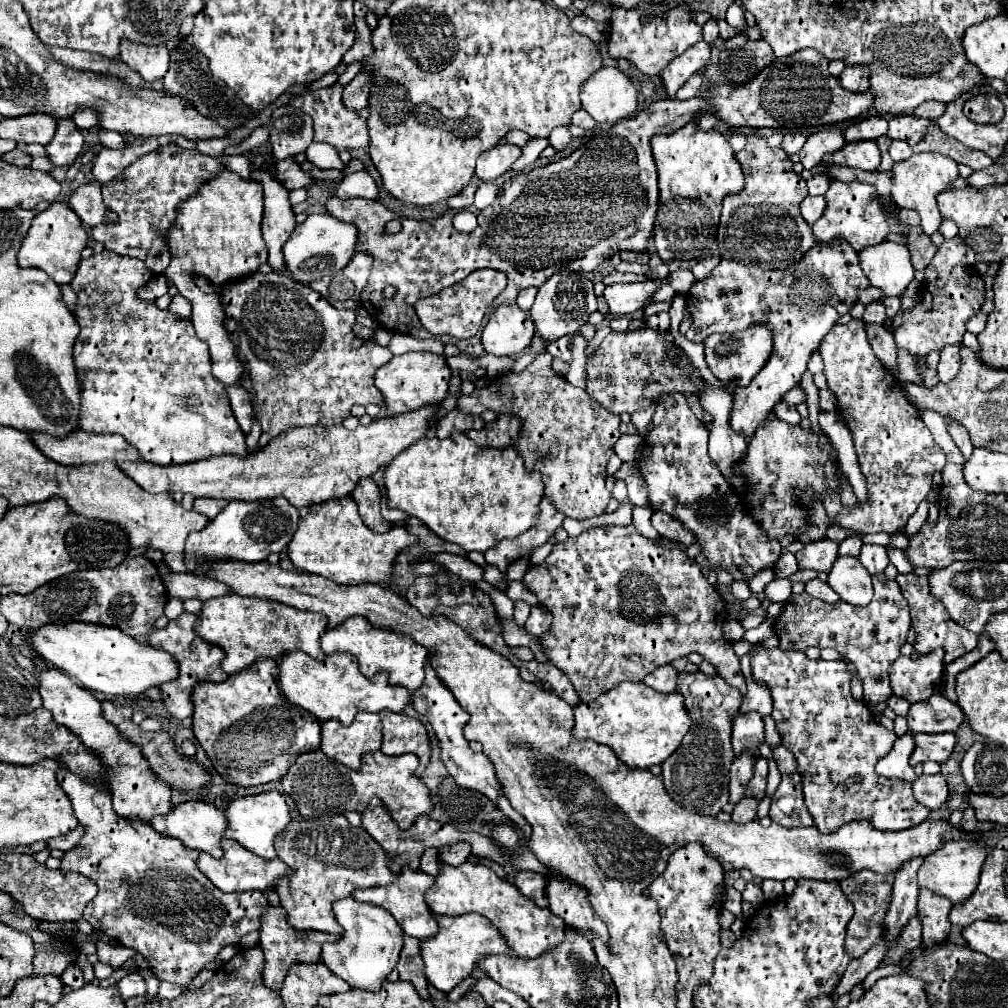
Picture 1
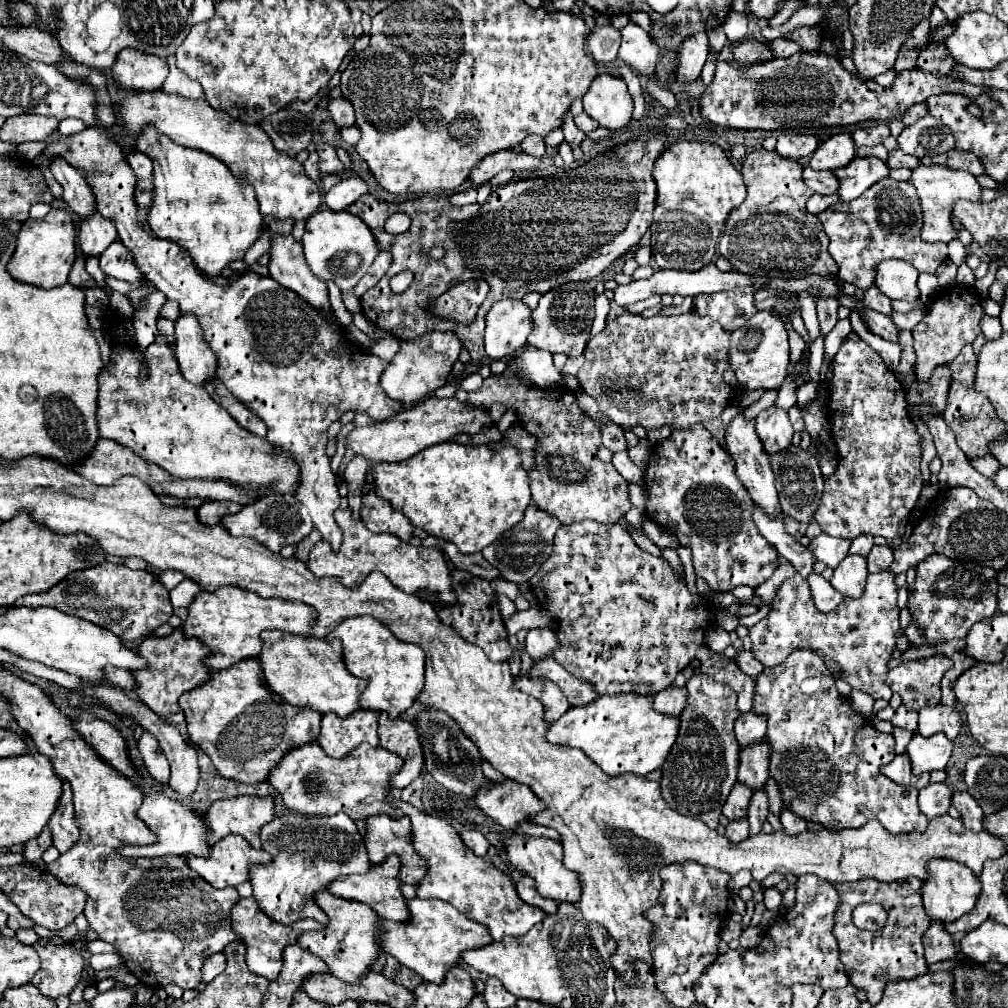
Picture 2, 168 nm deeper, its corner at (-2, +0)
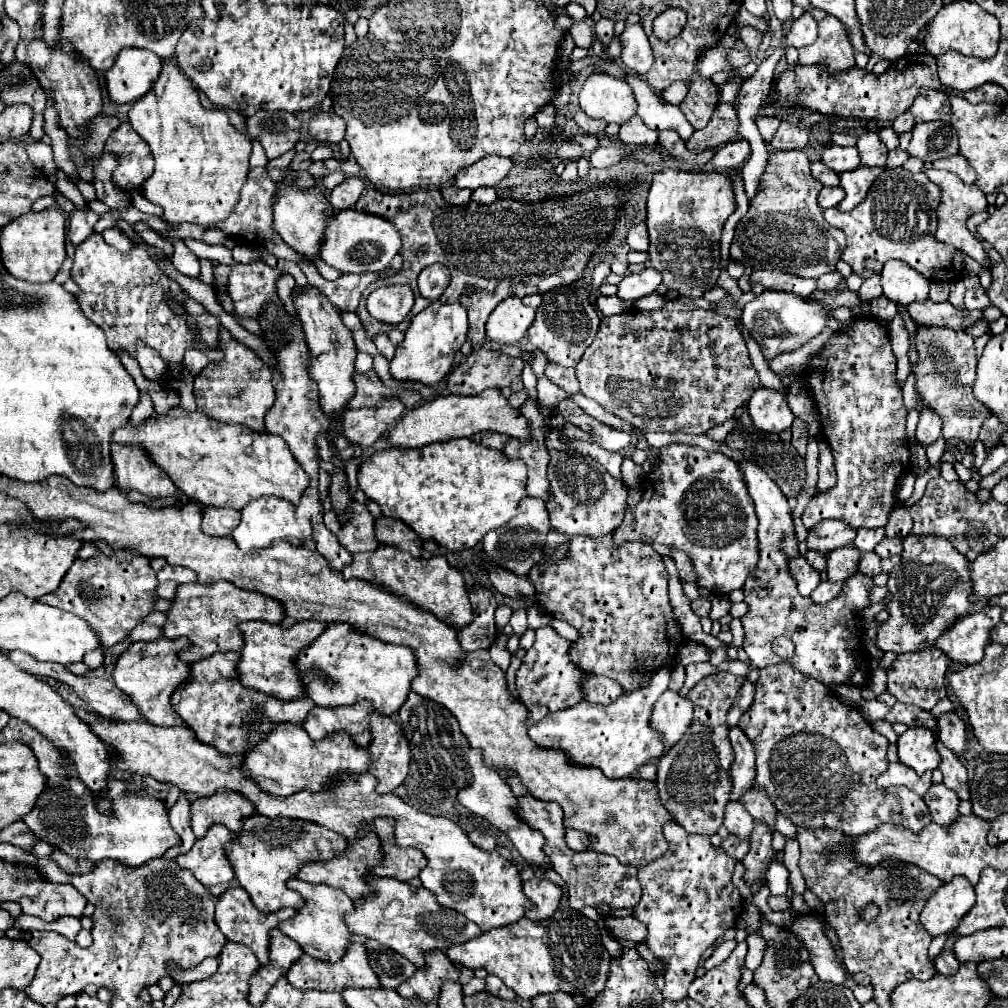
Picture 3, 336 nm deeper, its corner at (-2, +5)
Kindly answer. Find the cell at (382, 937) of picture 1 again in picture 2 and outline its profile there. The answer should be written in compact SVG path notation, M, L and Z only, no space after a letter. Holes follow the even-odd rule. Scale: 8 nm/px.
M327 891L313 893L313 897L315 897L315 903L329 917L329 923L321 931L303 933L303 937L299 937L297 943L303 949L311 951L313 955L321 957L325 961L325 965L329 967L331 975L335 975L347 983L361 981L363 973L367 973L371 969L371 963L377 959L377 953L381 951L381 947L375 941L377 933L383 931L383 927L379 923L381 921L379 915L371 907L367 907L359 901L347 901L343 897L335 897Z

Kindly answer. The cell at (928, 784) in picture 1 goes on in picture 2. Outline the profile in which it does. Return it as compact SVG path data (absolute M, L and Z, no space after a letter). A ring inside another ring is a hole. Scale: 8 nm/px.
M929 783L925 789L919 791L919 809L929 819L945 815L949 807L951 807L951 789L945 783Z

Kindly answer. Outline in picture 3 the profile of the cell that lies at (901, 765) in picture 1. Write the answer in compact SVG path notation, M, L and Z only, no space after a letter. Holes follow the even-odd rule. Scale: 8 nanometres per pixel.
M895 762L895 764L889 764L889 768L877 778L877 784L881 788L887 788L887 786L907 786L915 794L925 796L927 788L931 786L931 772L925 772L923 776L919 776L917 772L913 772L913 768L907 768L905 764Z

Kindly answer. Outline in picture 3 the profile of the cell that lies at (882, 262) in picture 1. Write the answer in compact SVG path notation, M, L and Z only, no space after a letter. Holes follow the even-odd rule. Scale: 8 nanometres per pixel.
M903 260L885 262L881 270L881 286L883 294L901 306L909 306L915 300L927 300L929 292L929 280Z

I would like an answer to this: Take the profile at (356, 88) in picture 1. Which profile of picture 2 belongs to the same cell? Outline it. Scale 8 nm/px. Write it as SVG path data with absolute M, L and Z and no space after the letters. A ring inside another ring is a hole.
M343 97L331 101L327 109L329 109L329 115L331 115L333 123L335 123L339 129L341 129L341 127L349 127L349 125L355 123L355 111L353 111L351 103L345 101Z

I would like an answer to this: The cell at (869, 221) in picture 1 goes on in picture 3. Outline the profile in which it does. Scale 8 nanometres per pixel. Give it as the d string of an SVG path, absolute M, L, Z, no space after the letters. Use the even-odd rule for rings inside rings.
M885 168L871 186L871 192L867 192L867 198L857 204L857 208L851 212L829 208L823 216L831 226L845 232L847 246L841 260L845 260L863 280L879 274L887 260L897 258L911 264L923 276L941 282L953 280L961 274L959 268L963 266L963 254L957 248L939 244L933 238L937 228L937 204L939 188L935 188L923 172L911 174L905 168Z

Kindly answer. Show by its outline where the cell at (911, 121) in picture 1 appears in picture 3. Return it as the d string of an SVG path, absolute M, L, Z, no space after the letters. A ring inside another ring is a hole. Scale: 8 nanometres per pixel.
M931 120L931 122L921 122L915 124L911 130L913 138L909 142L907 152L911 156L921 158L925 164L931 164L937 158L957 154L957 134L951 124L945 124L941 120Z

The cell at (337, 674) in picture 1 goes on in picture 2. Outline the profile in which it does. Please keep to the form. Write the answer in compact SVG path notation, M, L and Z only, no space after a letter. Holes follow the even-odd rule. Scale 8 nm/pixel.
M279 629L263 631L261 641L263 649L257 659L261 663L265 683L289 705L315 709L319 713L337 713L339 717L347 717L359 709L359 697L367 687L367 681L353 677L345 669L339 641L311 641L307 645L307 637L287 631L283 633Z

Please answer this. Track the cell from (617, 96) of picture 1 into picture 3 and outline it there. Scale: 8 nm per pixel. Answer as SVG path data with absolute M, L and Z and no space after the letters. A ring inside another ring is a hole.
M593 72L585 80L579 92L579 106L591 118L617 124L627 122L637 110L631 86L605 72Z

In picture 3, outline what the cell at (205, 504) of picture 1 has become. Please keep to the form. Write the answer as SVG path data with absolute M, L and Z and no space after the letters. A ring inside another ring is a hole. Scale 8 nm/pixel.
M207 506L203 510L201 528L209 536L229 536L233 532L233 528L239 524L239 520L241 520L241 512L239 510Z

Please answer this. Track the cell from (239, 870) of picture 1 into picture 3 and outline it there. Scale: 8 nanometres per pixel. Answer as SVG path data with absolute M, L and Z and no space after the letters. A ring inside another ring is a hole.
M215 824L207 830L207 834L193 844L193 848L187 854L177 856L177 864L181 868L187 868L193 872L193 876L205 884L223 884L235 878L233 866L227 858L225 844L235 842L237 834L225 828L223 824Z

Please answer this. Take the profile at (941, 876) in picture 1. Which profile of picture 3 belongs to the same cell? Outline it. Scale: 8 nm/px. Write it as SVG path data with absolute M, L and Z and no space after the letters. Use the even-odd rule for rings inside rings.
M955 876L951 882L941 884L939 890L931 894L923 912L921 924L931 936L947 934L959 924L959 920L975 904L975 888L963 876Z

